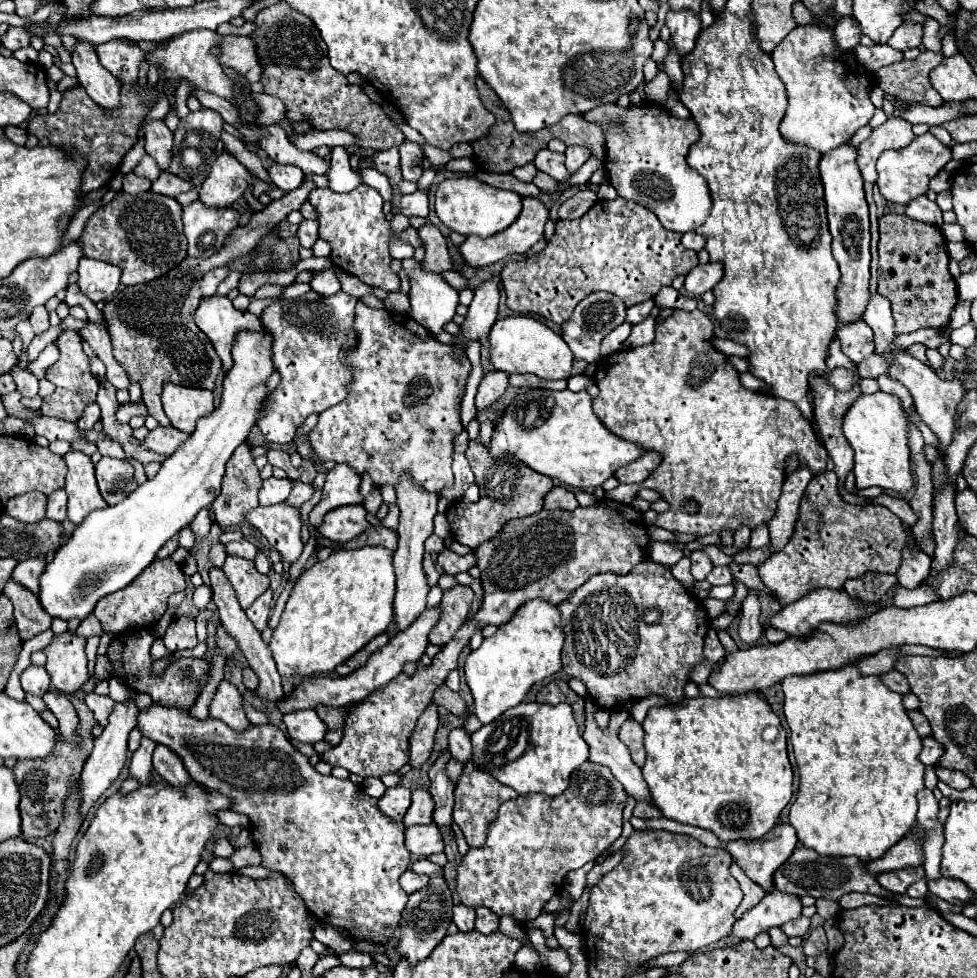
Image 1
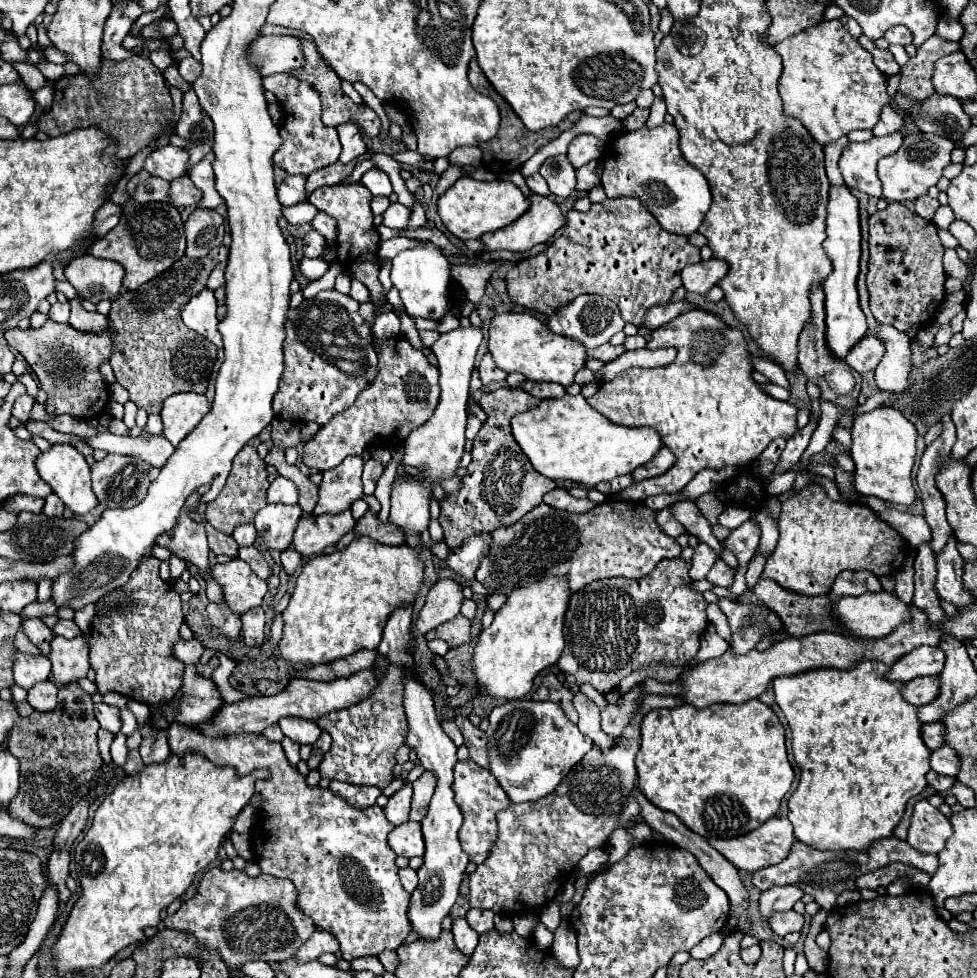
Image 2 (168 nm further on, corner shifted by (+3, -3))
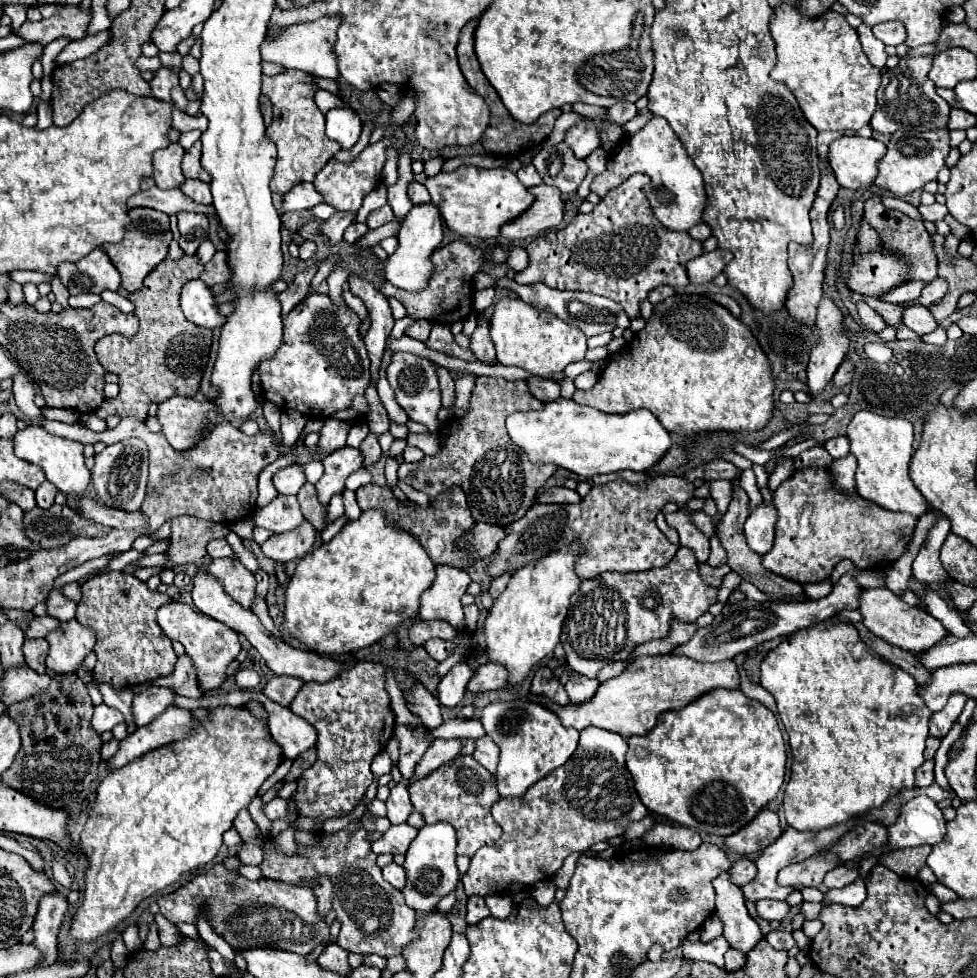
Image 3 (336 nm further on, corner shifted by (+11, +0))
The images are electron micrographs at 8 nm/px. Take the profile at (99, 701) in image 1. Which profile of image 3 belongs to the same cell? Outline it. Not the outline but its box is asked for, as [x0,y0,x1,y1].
[91,703,125,733]

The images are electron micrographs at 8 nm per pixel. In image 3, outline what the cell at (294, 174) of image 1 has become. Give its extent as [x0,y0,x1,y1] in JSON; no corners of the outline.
[283,183,323,213]

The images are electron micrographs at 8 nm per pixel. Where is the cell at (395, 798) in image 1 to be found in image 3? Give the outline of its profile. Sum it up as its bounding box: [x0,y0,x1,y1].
[387,783,413,825]

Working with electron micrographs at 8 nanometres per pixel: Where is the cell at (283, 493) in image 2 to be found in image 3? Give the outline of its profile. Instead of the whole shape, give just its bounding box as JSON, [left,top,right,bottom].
[273,463,307,495]

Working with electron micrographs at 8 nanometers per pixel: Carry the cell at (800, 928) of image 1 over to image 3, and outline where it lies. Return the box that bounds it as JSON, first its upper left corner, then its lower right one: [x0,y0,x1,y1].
[757,899,789,921]

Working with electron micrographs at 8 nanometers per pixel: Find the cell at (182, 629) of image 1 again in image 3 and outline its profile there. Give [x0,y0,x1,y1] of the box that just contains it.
[133,655,201,699]

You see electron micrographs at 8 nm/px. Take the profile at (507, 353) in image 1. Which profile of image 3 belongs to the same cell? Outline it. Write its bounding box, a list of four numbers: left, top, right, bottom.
[491,297,587,379]

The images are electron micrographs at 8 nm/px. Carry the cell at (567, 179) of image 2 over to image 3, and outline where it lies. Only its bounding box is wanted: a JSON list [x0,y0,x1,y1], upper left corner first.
[533,143,589,195]

